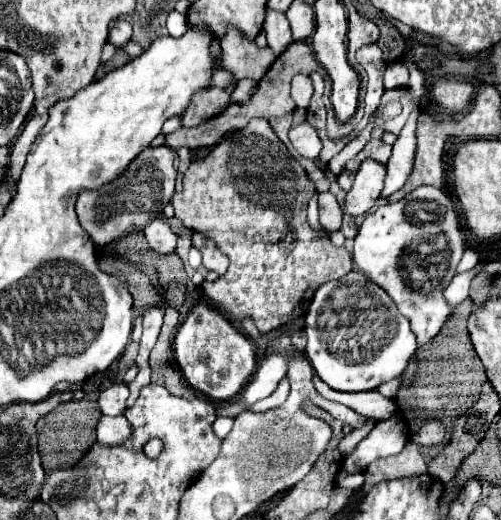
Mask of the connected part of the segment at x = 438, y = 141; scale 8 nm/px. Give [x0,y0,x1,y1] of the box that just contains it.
[389,113,459,203]

